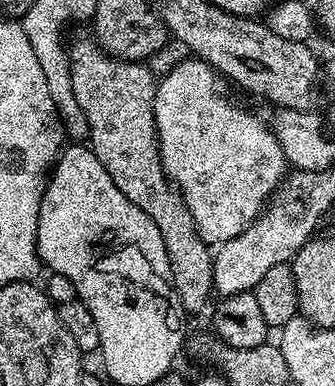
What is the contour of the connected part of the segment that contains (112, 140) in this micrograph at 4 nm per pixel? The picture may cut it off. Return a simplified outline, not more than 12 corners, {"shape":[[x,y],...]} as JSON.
{"shape":[[69,44],[109,178],[157,222],[174,295],[213,296],[212,249],[159,157],[157,76]]}

